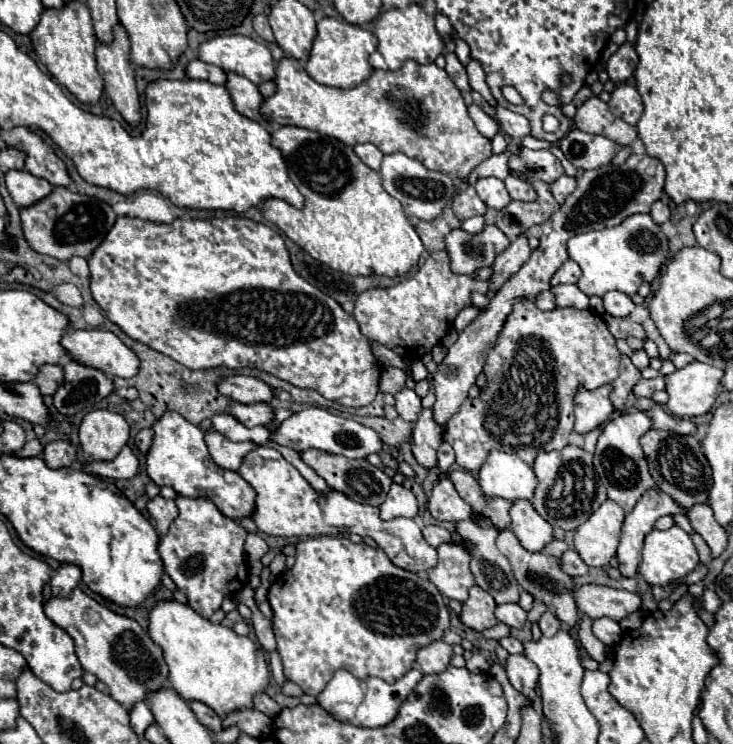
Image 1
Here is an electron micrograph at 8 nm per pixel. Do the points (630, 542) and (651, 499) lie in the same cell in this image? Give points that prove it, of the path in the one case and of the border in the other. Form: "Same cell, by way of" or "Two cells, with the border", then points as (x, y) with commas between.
Same cell, by way of (638, 519)

